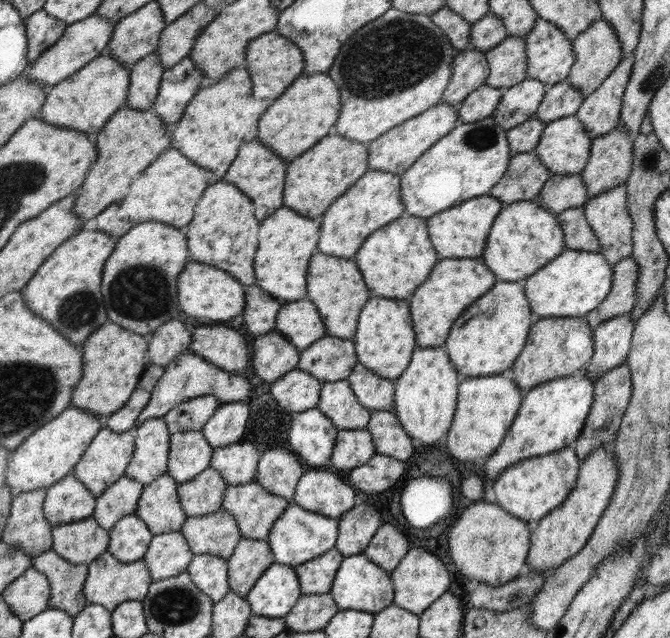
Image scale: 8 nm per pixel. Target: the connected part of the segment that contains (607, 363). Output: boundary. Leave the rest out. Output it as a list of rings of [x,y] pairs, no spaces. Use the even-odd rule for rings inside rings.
[[[630,313],[602,321],[593,330],[593,355],[585,366],[585,375],[597,381],[605,372],[625,362],[631,349],[635,323]]]

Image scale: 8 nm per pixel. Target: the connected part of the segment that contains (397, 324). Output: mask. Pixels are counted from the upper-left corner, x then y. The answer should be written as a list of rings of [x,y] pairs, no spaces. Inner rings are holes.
[[[371,296],[361,308],[353,336],[358,362],[378,376],[396,380],[406,370],[412,351],[418,346],[411,324],[409,301]]]

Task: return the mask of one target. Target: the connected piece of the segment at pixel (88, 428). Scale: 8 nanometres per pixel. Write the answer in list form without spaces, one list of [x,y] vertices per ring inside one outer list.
[[[71,405],[22,441],[12,451],[10,464],[6,468],[6,485],[10,487],[12,496],[18,496],[21,492],[48,489],[71,474],[101,429],[99,417]]]

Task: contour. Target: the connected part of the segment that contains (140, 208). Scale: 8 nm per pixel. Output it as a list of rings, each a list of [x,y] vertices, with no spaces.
[[[170,147],[162,151],[141,175],[130,183],[128,192],[120,200],[117,215],[125,221],[144,223],[162,222],[176,228],[185,227],[193,217],[193,210],[205,188],[218,182],[220,176],[198,168],[178,149]]]

